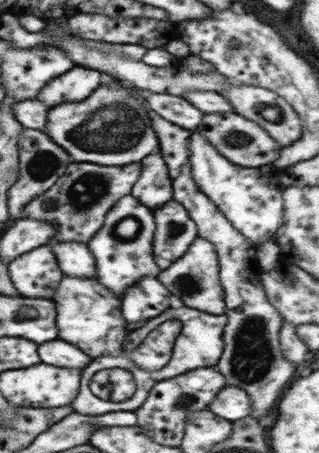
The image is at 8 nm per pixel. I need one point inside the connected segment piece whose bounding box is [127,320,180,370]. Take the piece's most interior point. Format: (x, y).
(155, 351)

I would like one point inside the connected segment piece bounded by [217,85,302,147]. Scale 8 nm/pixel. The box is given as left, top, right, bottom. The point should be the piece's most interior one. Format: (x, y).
(264, 107)

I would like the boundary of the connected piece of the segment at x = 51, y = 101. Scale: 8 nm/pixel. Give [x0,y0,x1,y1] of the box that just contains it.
[37,65,101,109]

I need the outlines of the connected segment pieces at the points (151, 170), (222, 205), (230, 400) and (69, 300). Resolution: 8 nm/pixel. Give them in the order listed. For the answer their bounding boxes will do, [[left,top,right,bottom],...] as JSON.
[[132,150,173,208],[189,127,286,245],[207,386,251,421],[54,275,126,358]]

